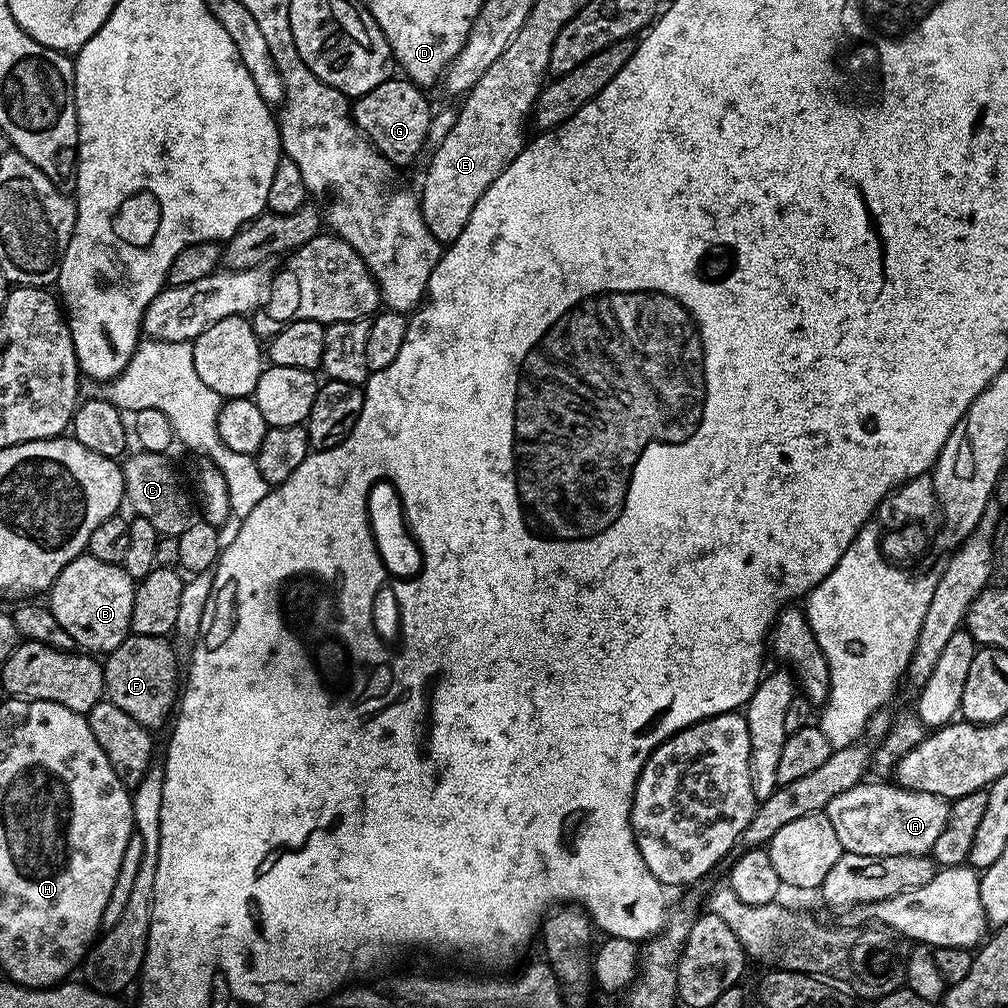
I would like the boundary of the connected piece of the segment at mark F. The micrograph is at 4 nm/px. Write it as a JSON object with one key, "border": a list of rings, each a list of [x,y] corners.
{"border":[[[132,634],[122,642],[122,646],[107,653],[102,664],[106,699],[114,702],[114,706],[126,710],[126,714],[130,714],[134,722],[149,730],[157,730],[164,723],[167,725],[178,704],[182,668],[176,665],[176,652],[168,642],[162,636]]]}

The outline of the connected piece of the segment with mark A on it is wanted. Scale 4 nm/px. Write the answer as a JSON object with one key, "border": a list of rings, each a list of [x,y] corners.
{"border":[[[895,782],[889,784],[855,784],[830,802],[826,815],[838,842],[845,852],[867,856],[927,856],[932,851],[938,834],[946,828],[949,801],[941,796],[915,792],[901,788]]]}

